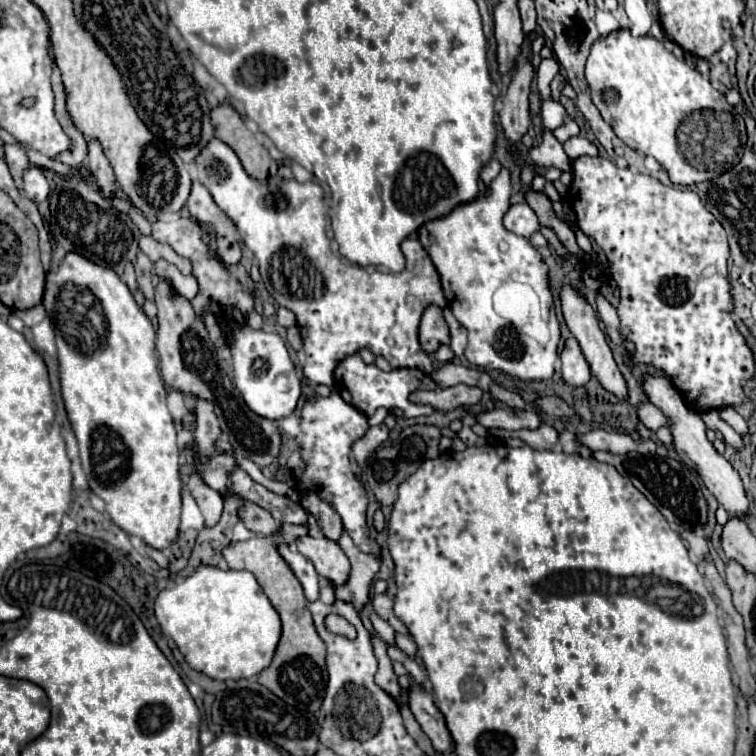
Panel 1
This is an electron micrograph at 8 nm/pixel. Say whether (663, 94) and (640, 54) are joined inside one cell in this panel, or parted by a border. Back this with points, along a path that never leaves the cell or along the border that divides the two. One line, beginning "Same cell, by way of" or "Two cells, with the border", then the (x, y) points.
Same cell, by way of (661, 80)

